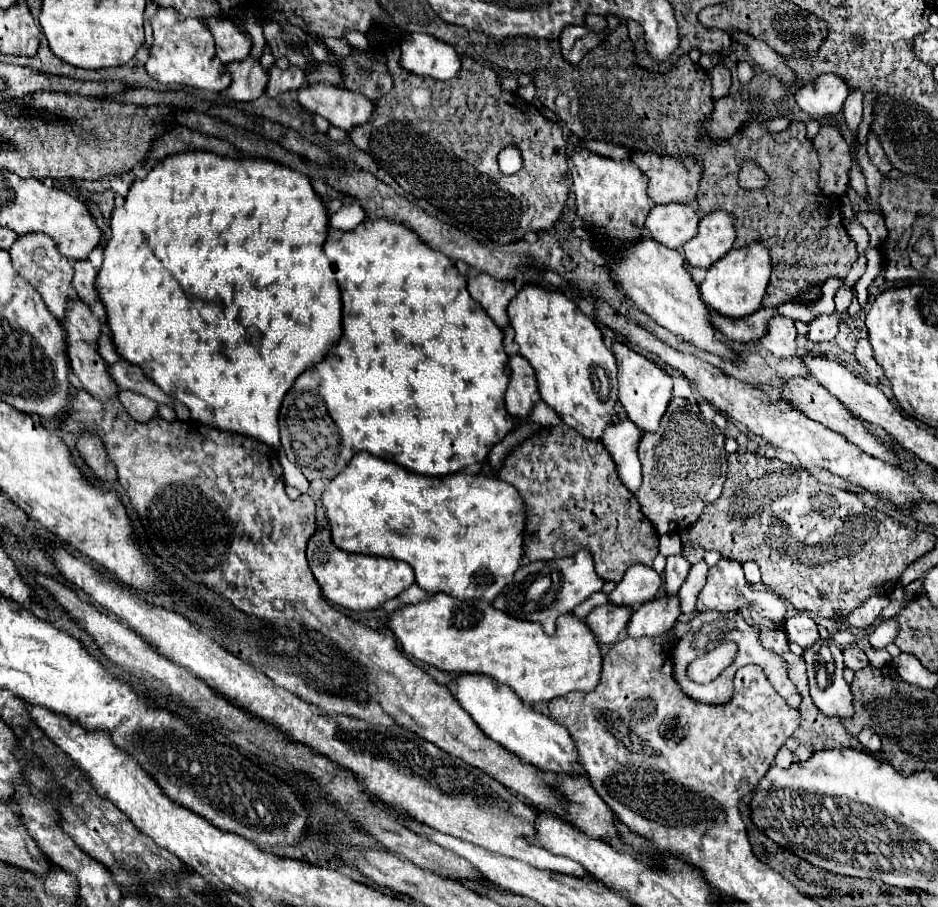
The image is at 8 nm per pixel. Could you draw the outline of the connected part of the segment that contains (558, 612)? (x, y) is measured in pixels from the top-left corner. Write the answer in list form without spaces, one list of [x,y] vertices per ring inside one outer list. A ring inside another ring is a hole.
[[[578,550],[570,558],[560,558],[560,560],[552,560],[552,562],[530,562],[530,564],[522,566],[516,572],[514,582],[508,584],[496,596],[494,606],[516,616],[516,618],[524,618],[524,620],[532,620],[532,622],[540,620],[540,624],[544,626],[544,632],[554,634],[556,632],[556,618],[572,612],[574,606],[578,606],[590,594],[600,592],[602,586],[604,586],[604,580],[594,570],[592,554],[588,554],[588,550]],[[536,584],[544,586],[546,592],[538,594]]]

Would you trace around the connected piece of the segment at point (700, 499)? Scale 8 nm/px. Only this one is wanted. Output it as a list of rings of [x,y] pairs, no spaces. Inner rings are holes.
[[[686,398],[670,400],[658,430],[642,434],[638,456],[644,480],[636,498],[658,534],[684,532],[700,518],[704,506],[720,496],[728,468],[724,434],[714,422],[702,416],[698,404],[690,404]]]

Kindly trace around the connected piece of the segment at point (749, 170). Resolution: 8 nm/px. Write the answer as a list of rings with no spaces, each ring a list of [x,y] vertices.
[[[746,162],[740,172],[740,186],[748,190],[760,190],[764,184],[766,184],[766,174],[754,162]]]

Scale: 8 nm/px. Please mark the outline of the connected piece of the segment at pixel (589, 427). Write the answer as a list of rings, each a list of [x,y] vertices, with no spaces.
[[[532,282],[524,284],[524,288],[510,300],[508,316],[510,316],[510,326],[516,332],[514,342],[520,346],[520,354],[536,370],[538,390],[544,402],[556,410],[556,414],[564,420],[564,424],[580,432],[584,438],[600,440],[604,428],[612,422],[610,414],[614,412],[614,404],[618,400],[618,380],[616,380],[614,354],[604,346],[596,322],[590,316],[586,316],[566,294],[548,288],[544,290],[540,284]]]

